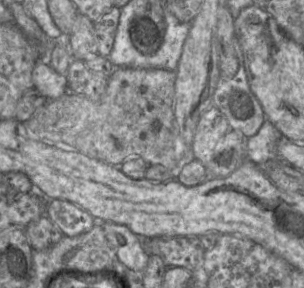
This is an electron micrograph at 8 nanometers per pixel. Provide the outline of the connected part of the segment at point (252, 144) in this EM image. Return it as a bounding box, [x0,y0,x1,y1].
[246,119,281,166]

